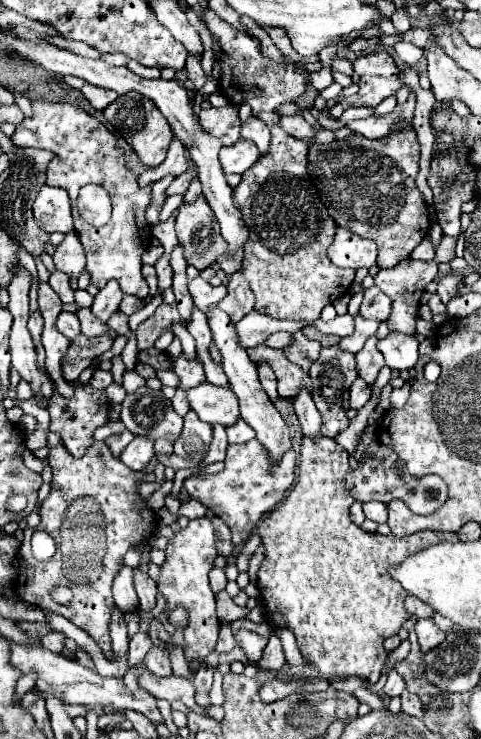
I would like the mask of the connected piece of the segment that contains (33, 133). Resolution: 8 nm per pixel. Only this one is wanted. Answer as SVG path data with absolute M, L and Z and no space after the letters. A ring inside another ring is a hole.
M32 101L32 111L32 117L26 117L20 125L16 125L12 141L22 149L32 147L54 153L46 167L46 185L66 189L72 199L74 229L86 249L86 269L92 275L92 285L104 287L110 279L116 279L126 295L148 297L148 283L140 271L140 255L148 249L152 237L144 215L152 199L152 185L140 187L138 175L126 167L126 155L116 139L116 133L84 109L70 103ZM88 183L102 185L112 199L112 217L102 227L88 225L76 211L78 191Z

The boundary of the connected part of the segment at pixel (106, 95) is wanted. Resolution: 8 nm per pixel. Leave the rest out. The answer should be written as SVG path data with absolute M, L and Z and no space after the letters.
M84 83L84 87L82 87L82 93L84 93L84 97L90 101L90 105L94 107L94 109L106 109L112 101L116 101L116 91L110 91L110 89L102 89L102 87L96 87L96 85L88 85L88 83Z

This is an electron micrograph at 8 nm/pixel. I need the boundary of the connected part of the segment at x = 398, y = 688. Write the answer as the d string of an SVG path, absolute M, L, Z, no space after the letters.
M392 669L392 671L388 671L388 681L386 681L386 685L384 685L384 695L388 695L388 697L394 697L394 695L400 695L402 691L404 691L404 679Z

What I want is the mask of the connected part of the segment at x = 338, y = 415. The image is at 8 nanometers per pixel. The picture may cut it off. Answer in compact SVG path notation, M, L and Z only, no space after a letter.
M338 345L326 347L320 351L318 363L314 363L310 367L310 377L314 383L314 403L318 407L318 411L322 413L322 435L324 437L336 437L338 433L342 433L348 427L348 417L346 417L346 399L348 399L348 389L350 383L358 377L356 373L356 359L354 353L350 351L342 351Z

